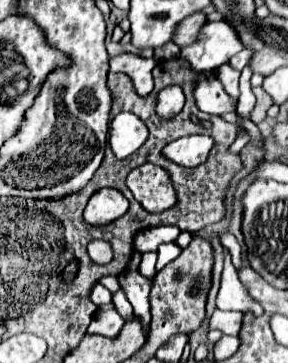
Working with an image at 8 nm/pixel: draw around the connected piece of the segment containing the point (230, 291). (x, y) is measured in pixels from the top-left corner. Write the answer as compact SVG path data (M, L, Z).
M224 247L224 272L222 272L222 286L220 286L220 292L216 298L216 308L218 310L238 310L242 314L260 316L262 306L248 294L250 292L238 280L238 274L234 270L230 253Z

